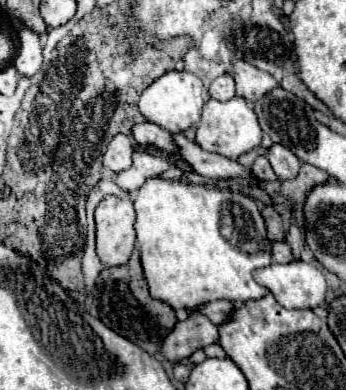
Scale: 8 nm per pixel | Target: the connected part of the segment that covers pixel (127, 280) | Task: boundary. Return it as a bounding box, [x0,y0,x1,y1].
[88,249,176,355]

